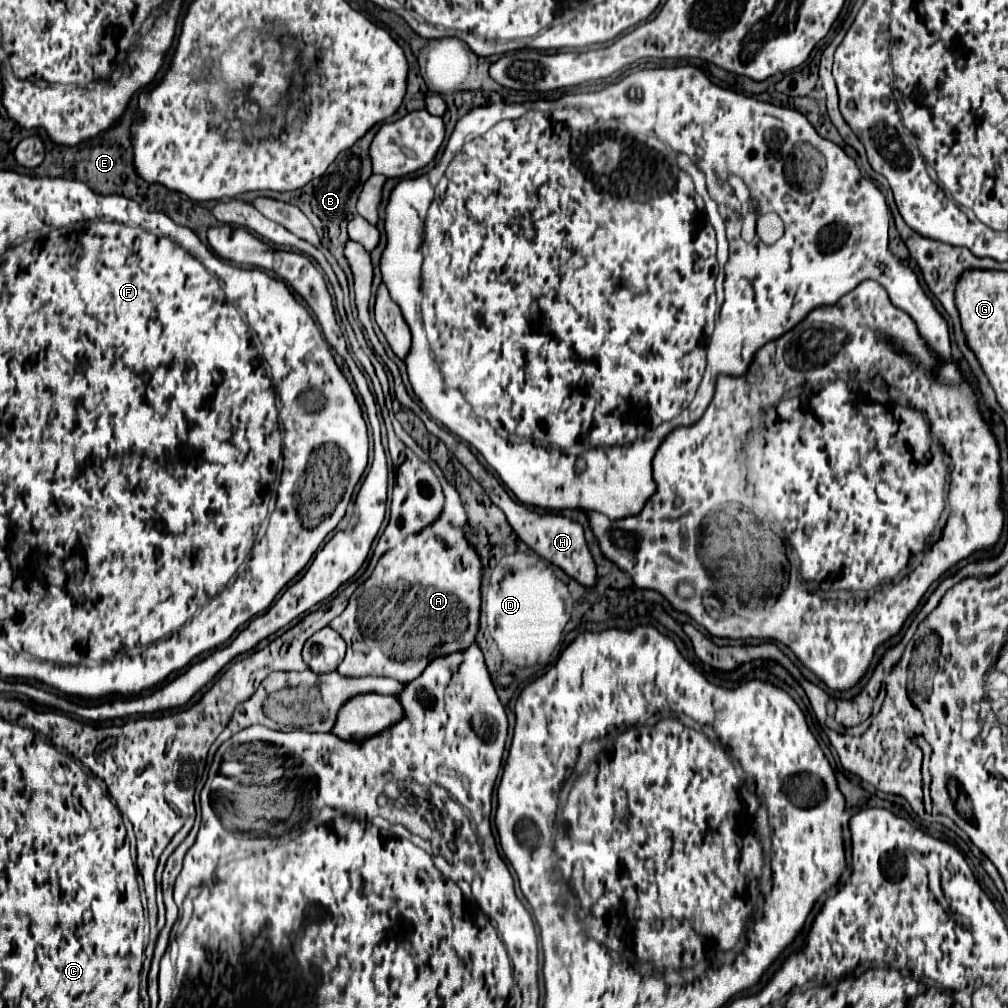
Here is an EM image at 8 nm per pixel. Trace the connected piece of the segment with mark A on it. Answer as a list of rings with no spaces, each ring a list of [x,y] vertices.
[[[441,470],[437,476],[445,490],[441,518],[389,550],[377,562],[371,578],[357,586],[345,612],[329,624],[347,642],[347,656],[337,668],[343,676],[387,676],[407,684],[419,678],[433,658],[467,650],[477,640],[483,564],[465,536],[467,514],[459,492]]]

